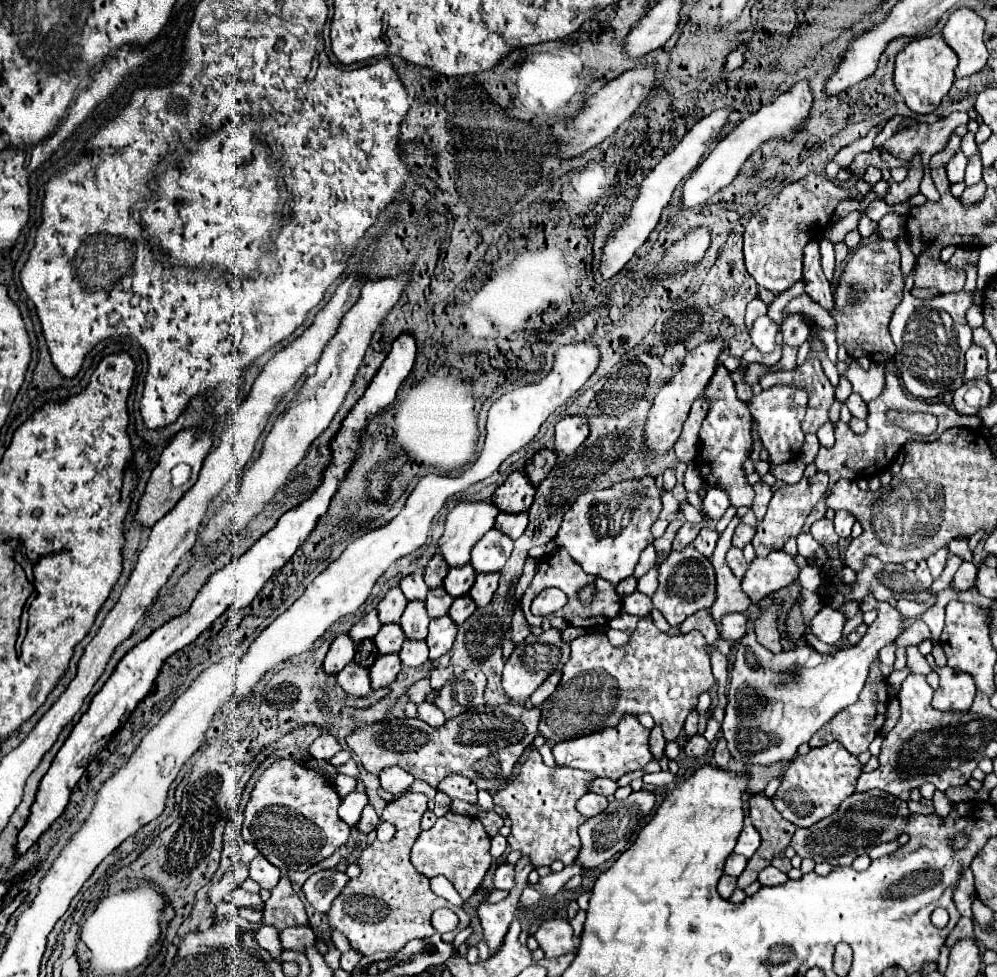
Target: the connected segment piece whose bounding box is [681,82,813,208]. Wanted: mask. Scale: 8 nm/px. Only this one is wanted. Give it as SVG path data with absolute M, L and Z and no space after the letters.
M799 82L795 84L789 92L781 94L779 98L775 98L771 104L767 106L761 106L755 114L751 114L749 118L741 120L715 148L713 152L709 152L709 156L705 160L701 160L701 164L695 168L695 172L689 176L689 180L685 180L683 184L683 190L681 190L681 206L683 208L691 208L691 206L697 206L697 204L703 204L709 196L713 196L715 192L719 192L721 188L729 186L741 164L769 138L773 136L781 136L785 140L791 138L791 132L797 132L799 126L809 118L809 112L811 112L811 92L809 92L809 86L807 82Z

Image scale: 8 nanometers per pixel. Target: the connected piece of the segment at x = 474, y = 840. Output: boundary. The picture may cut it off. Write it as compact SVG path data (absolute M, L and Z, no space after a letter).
M449 812L449 814L441 816L431 830L419 834L419 838L411 850L411 864L427 878L433 878L439 874L447 876L453 882L459 896L463 900L469 900L479 890L483 876L487 874L487 870L493 862L493 858L489 854L489 842L491 842L491 838L487 836L483 824L477 818Z

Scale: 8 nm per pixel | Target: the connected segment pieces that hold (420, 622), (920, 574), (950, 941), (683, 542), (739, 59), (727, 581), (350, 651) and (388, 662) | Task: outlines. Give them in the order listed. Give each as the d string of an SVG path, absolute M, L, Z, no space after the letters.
M411 600L405 608L399 624L401 624L407 638L423 640L427 636L427 626L429 626L429 616L427 616L427 610L425 610L425 602Z
M923 560L923 562L919 562L919 566L917 566L915 574L917 574L917 580L921 582L923 590L927 590L927 588L931 586L933 578L931 578L931 572L929 572L929 568L927 568L927 562L925 562L925 560Z
M961 918L961 920L957 922L957 926L953 928L953 932L949 932L949 936L947 936L947 946L951 948L957 940L967 938L967 936L973 936L973 920L971 920L971 918Z
M703 516L703 522L699 522L699 524L685 522L683 528L677 532L677 536L675 536L675 540L673 540L673 550L683 550L683 548L687 548L687 546L697 538L697 534L701 532L701 528L703 528L703 526L709 526L709 524L711 524L711 520L709 520L707 516Z
M739 46L739 50L735 50L729 58L727 58L727 66L725 66L725 70L735 70L735 68L741 68L743 66L743 54L745 54L745 50L747 50L747 46Z
M733 518L729 526L721 532L715 552L711 556L711 564L715 568L715 578L717 578L717 594L715 594L715 604L711 606L711 614L715 622L719 624L723 614L729 612L745 612L751 606L749 596L741 590L741 580L737 580L731 572L731 568L725 562L725 554L731 548L731 536L739 524L739 518Z
M339 634L333 642L331 642L331 648L325 656L325 672L327 674L337 674L341 672L355 656L355 644L353 640L349 638L349 634Z
M397 652L379 656L375 660L375 664L369 668L369 672L371 672L371 688L377 690L377 688L383 688L383 686L391 684L395 680L395 676L399 674L399 670L401 670L401 660L399 660Z

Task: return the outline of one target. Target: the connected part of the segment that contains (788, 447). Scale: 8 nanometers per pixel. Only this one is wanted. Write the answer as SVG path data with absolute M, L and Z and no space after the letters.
M773 386L769 390L763 390L757 396L751 396L747 402L753 418L753 426L757 428L757 434L763 442L763 448L769 452L771 464L783 464L789 460L795 460L801 454L801 446L805 440L805 434L801 430L801 420L807 410L807 388L801 386Z

